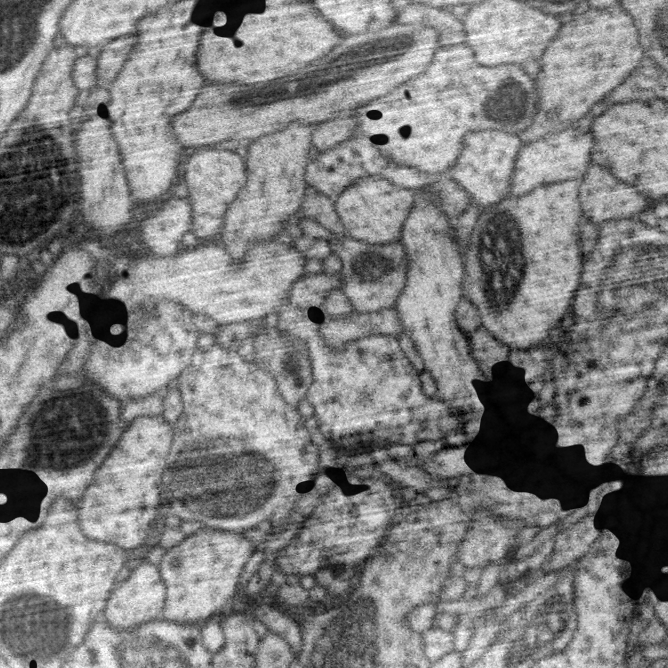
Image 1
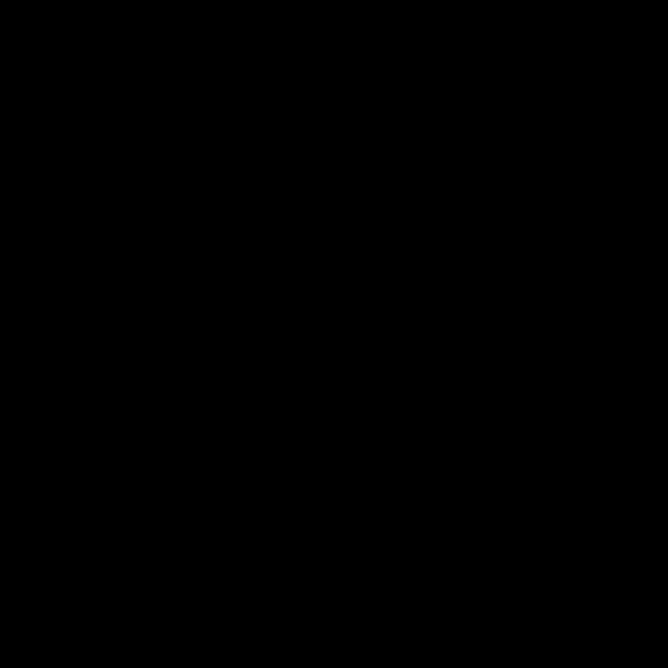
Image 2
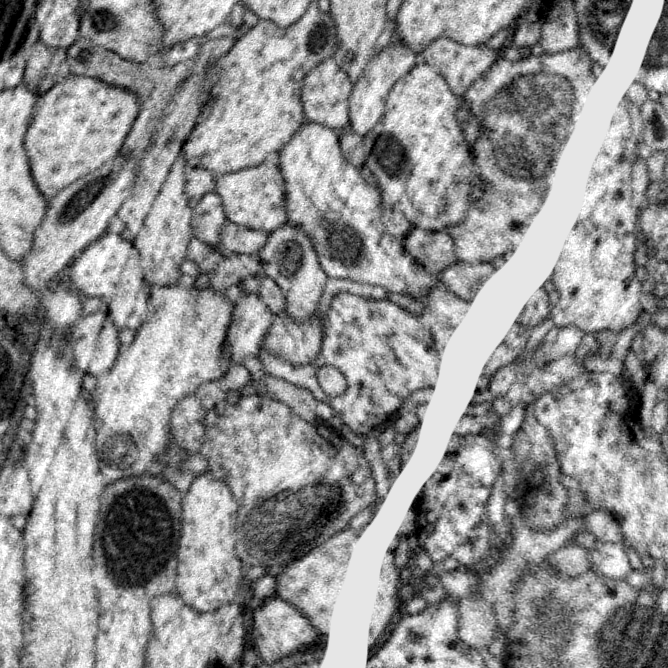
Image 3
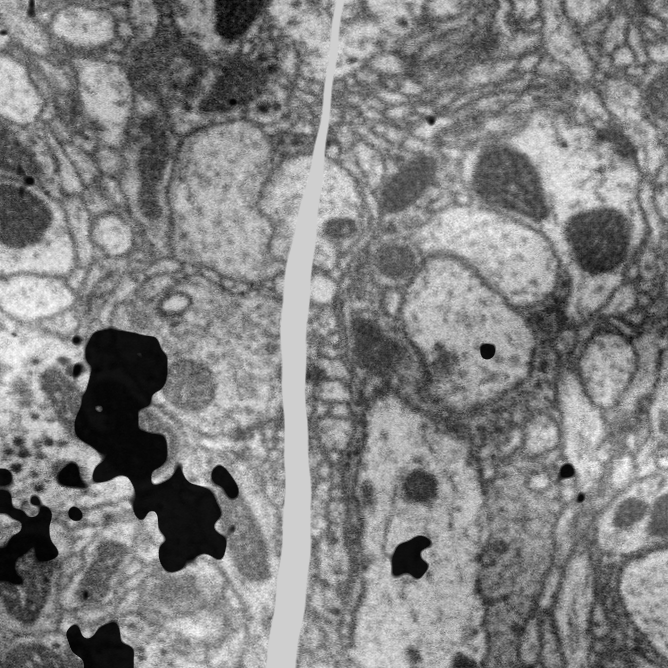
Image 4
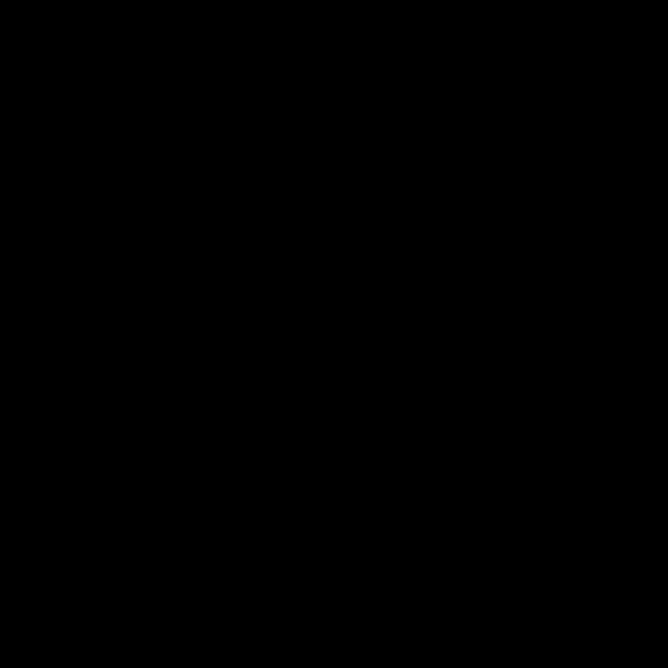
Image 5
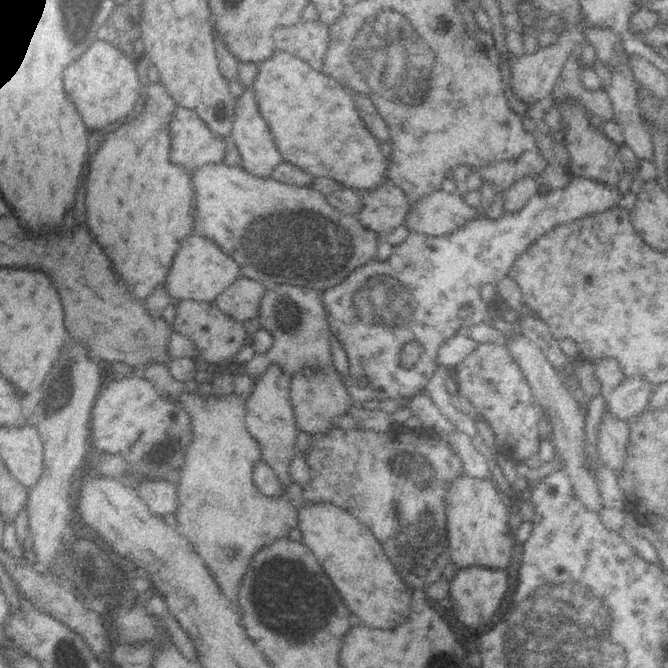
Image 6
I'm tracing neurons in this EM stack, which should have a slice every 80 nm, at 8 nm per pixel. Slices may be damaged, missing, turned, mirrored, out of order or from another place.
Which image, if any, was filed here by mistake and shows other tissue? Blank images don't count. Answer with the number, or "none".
4

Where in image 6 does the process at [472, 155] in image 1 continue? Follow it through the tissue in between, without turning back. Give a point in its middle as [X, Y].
[193, 143]

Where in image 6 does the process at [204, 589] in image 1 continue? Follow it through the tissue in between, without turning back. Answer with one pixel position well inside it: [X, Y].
[477, 522]

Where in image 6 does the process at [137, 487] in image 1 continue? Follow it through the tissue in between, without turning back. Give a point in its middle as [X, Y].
[346, 548]

